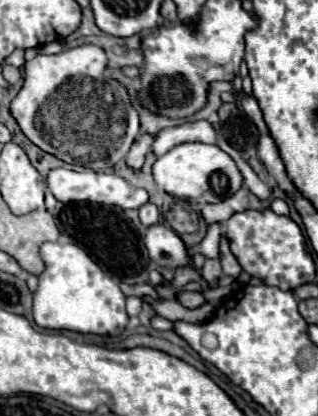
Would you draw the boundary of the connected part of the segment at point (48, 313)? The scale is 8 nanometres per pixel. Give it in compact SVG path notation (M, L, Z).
M44 243L40 255L46 263L46 269L38 277L38 289L34 293L34 321L44 329L68 329L78 333L96 333L96 335L120 335L128 323L126 315L126 297L120 291L118 283L112 281L78 245L74 243Z

